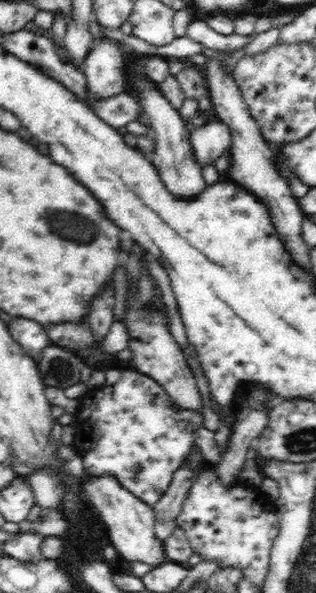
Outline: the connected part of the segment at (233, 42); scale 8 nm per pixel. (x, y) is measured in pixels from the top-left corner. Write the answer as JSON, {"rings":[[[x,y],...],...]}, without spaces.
{"rings":[[[196,18],[188,26],[186,37],[196,43],[200,43],[202,48],[214,49],[216,51],[236,51],[237,49],[248,45],[253,39],[253,35],[246,37],[234,33],[231,36],[224,36],[214,32],[210,26],[207,26],[204,20]]]}

